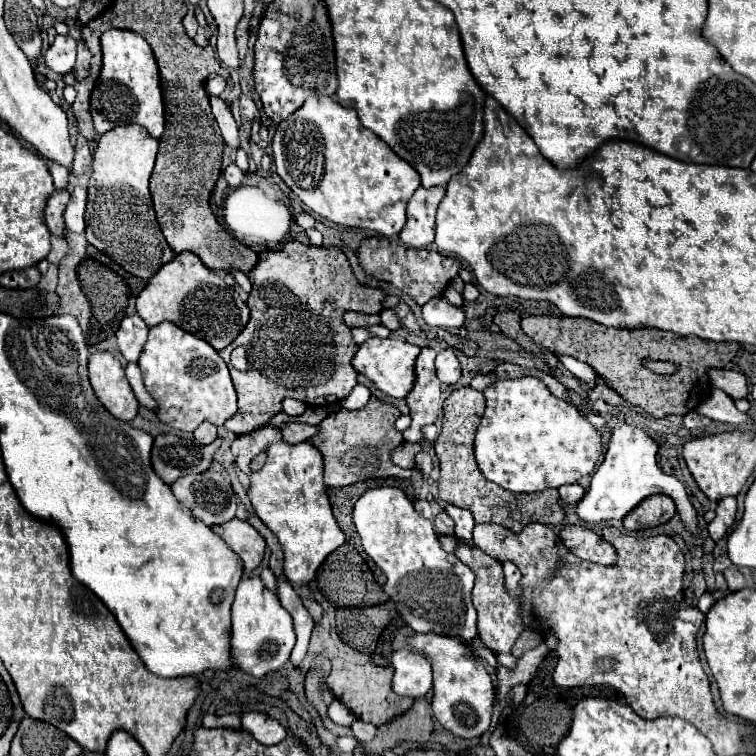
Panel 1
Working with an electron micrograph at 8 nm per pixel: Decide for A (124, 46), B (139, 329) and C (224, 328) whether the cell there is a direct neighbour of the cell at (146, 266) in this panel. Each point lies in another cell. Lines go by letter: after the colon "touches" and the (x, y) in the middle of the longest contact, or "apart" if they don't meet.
A: touches (133, 123)
B: apart
C: touches (162, 266)

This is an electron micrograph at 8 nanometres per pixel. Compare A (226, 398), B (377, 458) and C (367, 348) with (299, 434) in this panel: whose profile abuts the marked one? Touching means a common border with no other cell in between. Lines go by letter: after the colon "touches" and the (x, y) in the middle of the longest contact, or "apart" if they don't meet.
A: apart
B: touches (315, 435)
C: apart

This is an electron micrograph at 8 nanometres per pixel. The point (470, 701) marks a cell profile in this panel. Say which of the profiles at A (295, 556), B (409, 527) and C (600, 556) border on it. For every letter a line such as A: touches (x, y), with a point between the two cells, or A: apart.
A: apart
B: touches (442, 634)
C: apart

